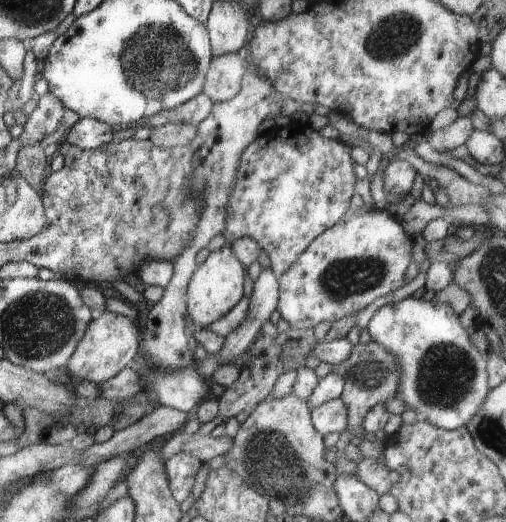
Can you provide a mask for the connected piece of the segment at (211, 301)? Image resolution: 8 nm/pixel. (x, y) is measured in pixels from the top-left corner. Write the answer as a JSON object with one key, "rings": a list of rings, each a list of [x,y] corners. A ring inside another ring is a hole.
{"rings":[[[226,243],[223,248],[209,254],[199,265],[195,276],[189,285],[188,311],[196,327],[208,329],[210,324],[224,318],[236,304],[245,298],[247,267],[236,256],[232,243]]]}

